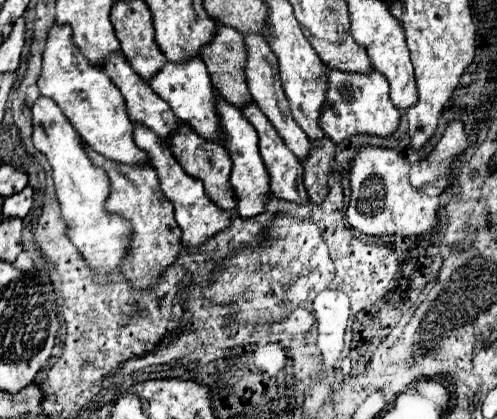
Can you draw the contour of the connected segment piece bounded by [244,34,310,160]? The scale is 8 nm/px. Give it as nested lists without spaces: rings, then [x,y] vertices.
[[[248,34],[248,36],[244,36],[244,46],[246,46],[246,54],[248,54],[244,74],[246,74],[246,84],[248,84],[248,90],[252,94],[252,100],[258,104],[258,108],[274,124],[274,128],[278,130],[278,134],[282,136],[282,140],[286,142],[286,146],[300,160],[304,160],[304,156],[308,156],[308,152],[310,152],[310,140],[308,140],[308,136],[304,136],[302,128],[292,120],[292,114],[290,114],[290,108],[288,108],[288,100],[286,100],[282,84],[280,84],[278,60],[276,60],[274,52],[270,50],[270,46],[266,44],[266,40],[260,34]]]

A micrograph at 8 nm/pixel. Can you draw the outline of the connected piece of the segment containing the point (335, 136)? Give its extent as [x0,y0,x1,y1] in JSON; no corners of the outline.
[320,66,400,144]

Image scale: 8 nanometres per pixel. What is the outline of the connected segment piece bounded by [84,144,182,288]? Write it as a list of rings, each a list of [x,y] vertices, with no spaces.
[[[84,144],[84,152],[92,160],[92,164],[104,168],[110,178],[110,196],[106,200],[106,210],[110,214],[124,216],[124,220],[128,220],[132,226],[130,248],[122,260],[122,274],[126,276],[128,282],[132,282],[134,288],[148,288],[150,284],[158,282],[160,272],[166,266],[170,266],[182,250],[182,242],[180,242],[182,232],[176,226],[174,208],[170,200],[160,192],[158,176],[150,164],[128,166],[128,164],[112,162],[100,156],[94,148],[90,150],[86,144]]]

